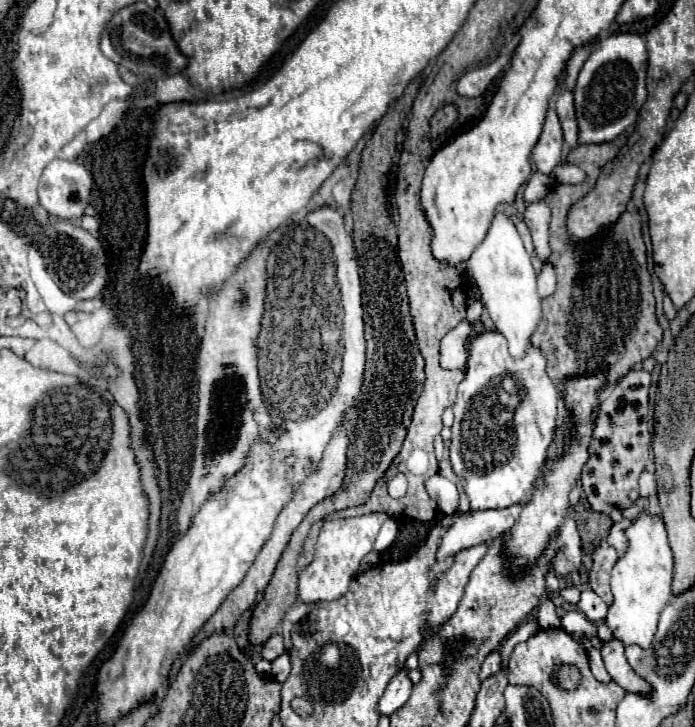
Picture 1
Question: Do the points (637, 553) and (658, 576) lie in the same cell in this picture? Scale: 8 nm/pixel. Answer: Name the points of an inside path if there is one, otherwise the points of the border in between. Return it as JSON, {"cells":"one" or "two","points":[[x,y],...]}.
{"cells":"one","points":[[647,576]]}

